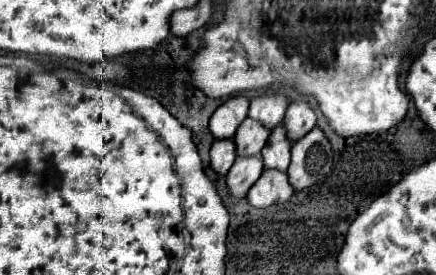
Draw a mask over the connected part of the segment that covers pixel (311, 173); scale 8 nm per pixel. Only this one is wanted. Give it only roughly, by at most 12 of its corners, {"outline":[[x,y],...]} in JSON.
{"outline":[[314,127],[292,145],[288,181],[306,189],[332,169],[326,135]]}

